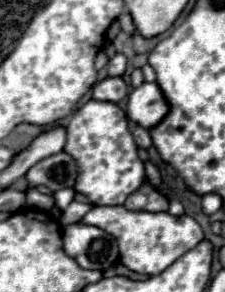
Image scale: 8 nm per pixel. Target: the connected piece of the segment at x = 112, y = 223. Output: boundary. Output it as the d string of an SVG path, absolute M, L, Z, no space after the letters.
M93 206L83 216L83 222L101 230L109 230L109 234L117 238L121 264L137 274L147 276L161 274L165 268L169 268L175 260L179 260L185 252L189 252L203 240L201 226L187 214L171 216L169 212L131 212L125 210L125 206Z

